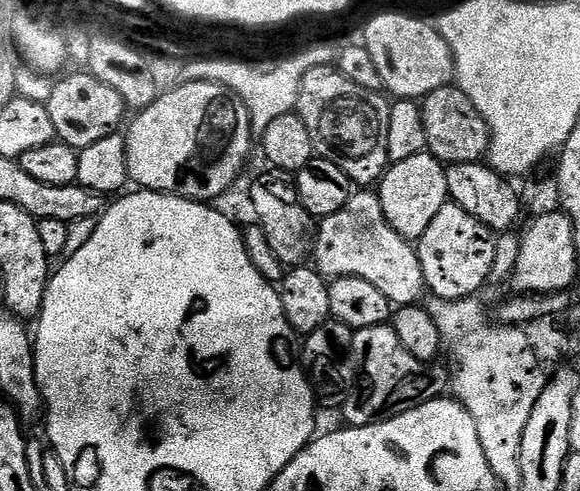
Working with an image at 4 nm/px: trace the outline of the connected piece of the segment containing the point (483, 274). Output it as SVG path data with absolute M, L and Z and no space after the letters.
M449 203L437 211L433 223L417 242L417 252L423 284L434 296L446 301L462 301L476 296L483 284L491 281L491 268L495 258L495 237L469 211Z

